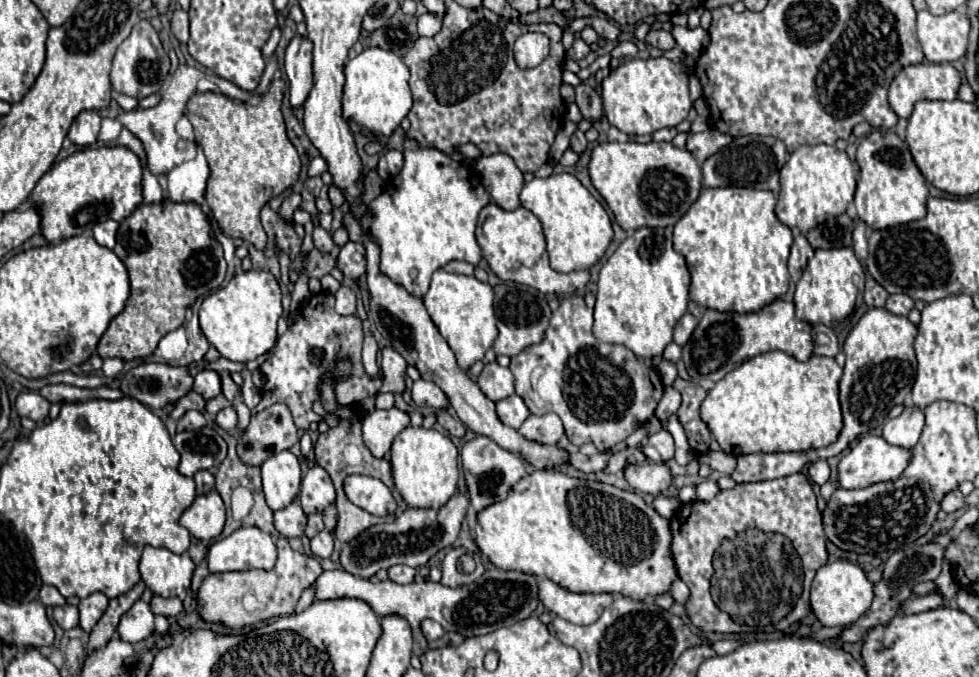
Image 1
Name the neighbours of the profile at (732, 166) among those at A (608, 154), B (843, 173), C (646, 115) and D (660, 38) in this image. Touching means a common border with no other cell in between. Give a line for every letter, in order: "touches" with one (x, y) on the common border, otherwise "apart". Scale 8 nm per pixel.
A: touches (701, 175)
B: touches (779, 174)
C: apart
D: apart

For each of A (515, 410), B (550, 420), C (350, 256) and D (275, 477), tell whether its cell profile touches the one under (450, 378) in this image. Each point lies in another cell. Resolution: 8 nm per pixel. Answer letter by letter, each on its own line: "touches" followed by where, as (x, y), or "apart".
A: touches (502, 421)
B: touches (536, 441)
C: touches (365, 257)
D: apart

